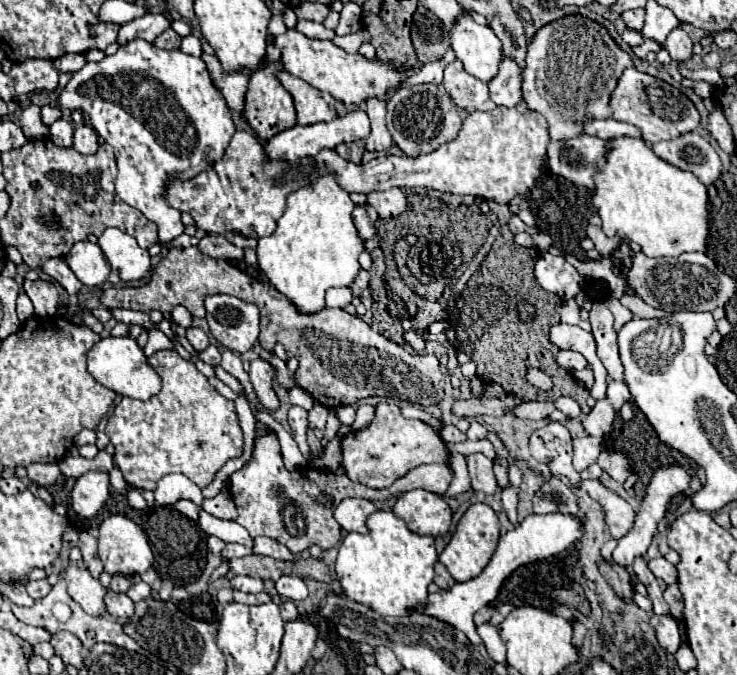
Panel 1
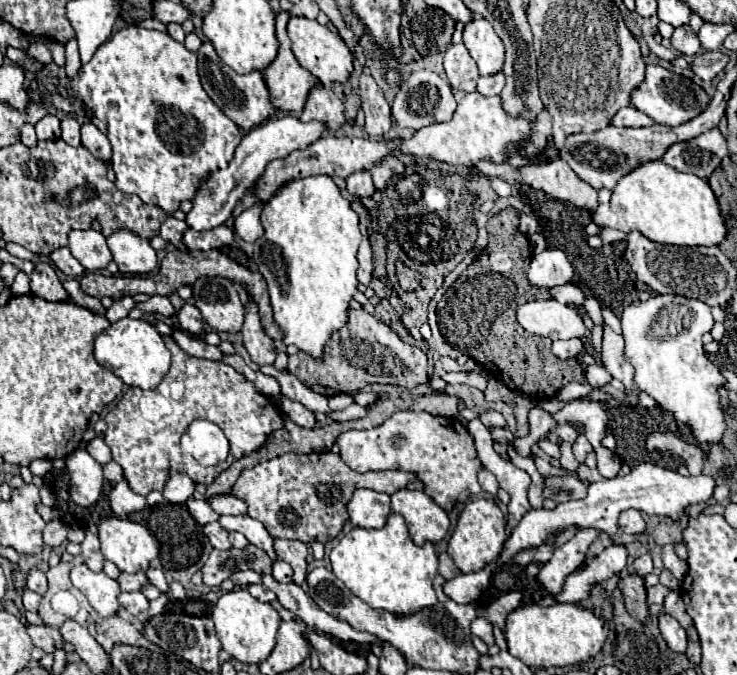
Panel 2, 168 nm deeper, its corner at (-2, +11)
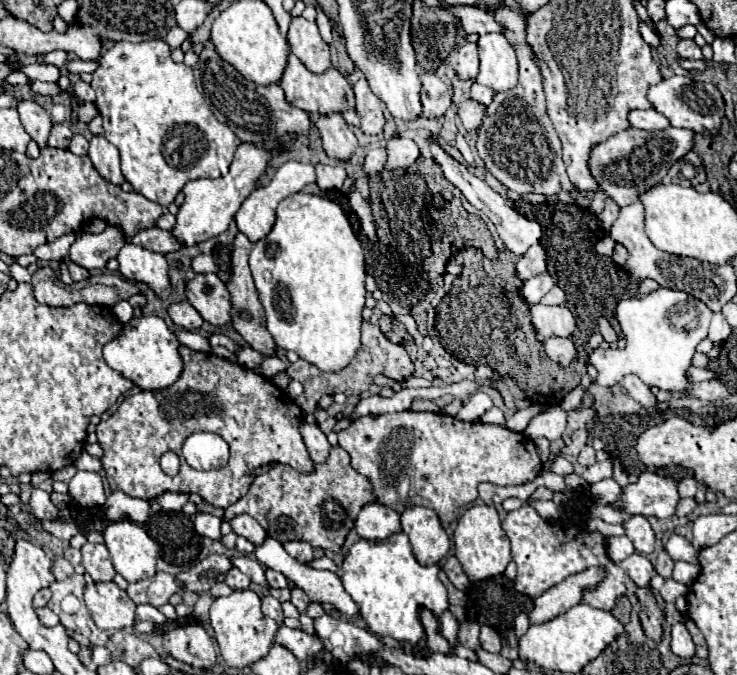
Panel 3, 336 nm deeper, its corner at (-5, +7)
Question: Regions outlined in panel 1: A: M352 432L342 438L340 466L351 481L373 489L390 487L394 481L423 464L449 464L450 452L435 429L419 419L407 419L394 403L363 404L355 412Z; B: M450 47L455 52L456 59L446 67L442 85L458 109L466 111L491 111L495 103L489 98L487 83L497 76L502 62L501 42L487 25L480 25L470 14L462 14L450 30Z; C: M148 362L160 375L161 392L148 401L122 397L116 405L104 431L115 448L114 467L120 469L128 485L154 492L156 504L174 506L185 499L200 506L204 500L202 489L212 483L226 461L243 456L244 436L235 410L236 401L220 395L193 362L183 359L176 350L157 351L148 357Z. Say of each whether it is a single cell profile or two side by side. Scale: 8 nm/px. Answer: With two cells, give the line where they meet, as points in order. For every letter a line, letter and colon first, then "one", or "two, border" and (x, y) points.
A: two, border (375, 406), (372, 421), (363, 428), (353, 431)
B: two, border (456, 59), (468, 72), (486, 83)
C: two, border (201, 490), (186, 475), (174, 472), (165, 474), (156, 484), (154, 492)

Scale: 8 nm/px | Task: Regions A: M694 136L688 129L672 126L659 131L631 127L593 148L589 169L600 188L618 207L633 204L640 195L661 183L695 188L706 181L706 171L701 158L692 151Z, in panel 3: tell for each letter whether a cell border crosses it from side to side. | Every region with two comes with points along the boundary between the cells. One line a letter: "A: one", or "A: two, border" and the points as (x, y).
A: two, border (691, 149), (667, 170), (662, 178), (663, 182)

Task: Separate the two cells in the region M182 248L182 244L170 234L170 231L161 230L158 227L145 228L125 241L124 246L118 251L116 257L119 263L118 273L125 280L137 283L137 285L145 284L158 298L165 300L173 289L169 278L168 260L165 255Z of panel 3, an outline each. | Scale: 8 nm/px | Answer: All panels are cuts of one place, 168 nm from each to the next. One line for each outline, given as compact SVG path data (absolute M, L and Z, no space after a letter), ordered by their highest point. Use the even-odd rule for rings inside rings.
M158 227L145 228L128 239L129 243L137 247L146 248L157 254L169 254L183 248L182 244L170 234L168 230L161 230Z
M125 241L118 251L118 273L125 280L145 284L158 298L165 300L172 293L169 265L165 254L157 254Z

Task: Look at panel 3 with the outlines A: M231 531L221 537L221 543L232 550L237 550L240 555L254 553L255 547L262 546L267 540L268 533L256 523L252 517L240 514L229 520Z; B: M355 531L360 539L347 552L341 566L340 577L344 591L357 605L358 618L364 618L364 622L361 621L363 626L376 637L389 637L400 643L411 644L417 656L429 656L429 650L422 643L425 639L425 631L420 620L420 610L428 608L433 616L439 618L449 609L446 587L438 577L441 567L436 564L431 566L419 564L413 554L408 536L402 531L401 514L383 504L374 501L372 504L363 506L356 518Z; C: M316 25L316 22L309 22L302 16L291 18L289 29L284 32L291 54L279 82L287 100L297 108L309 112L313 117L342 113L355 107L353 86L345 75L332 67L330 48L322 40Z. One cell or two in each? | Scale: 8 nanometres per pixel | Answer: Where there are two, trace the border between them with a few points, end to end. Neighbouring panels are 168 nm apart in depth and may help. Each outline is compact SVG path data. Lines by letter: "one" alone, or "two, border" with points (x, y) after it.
A: two, border (231, 531), (233, 530), (242, 535), (255, 546)
B: two, border (401, 531), (383, 539), (360, 539)
C: two, border (291, 54), (293, 53), (314, 72), (321, 72), (331, 67)

